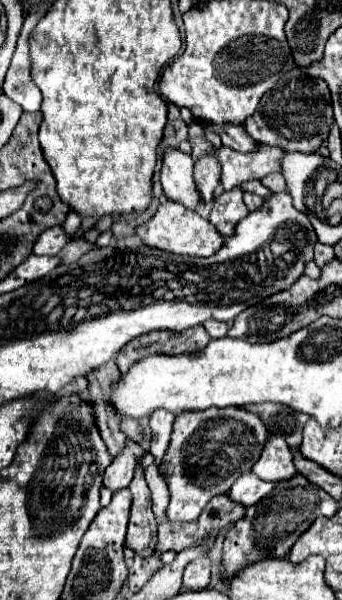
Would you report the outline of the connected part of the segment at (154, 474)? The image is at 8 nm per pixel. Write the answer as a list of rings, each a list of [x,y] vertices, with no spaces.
[[[149,465],[145,471],[145,481],[153,493],[153,513],[157,519],[165,519],[165,509],[169,505],[169,491],[165,485],[165,479],[161,477],[159,469],[155,465]]]

